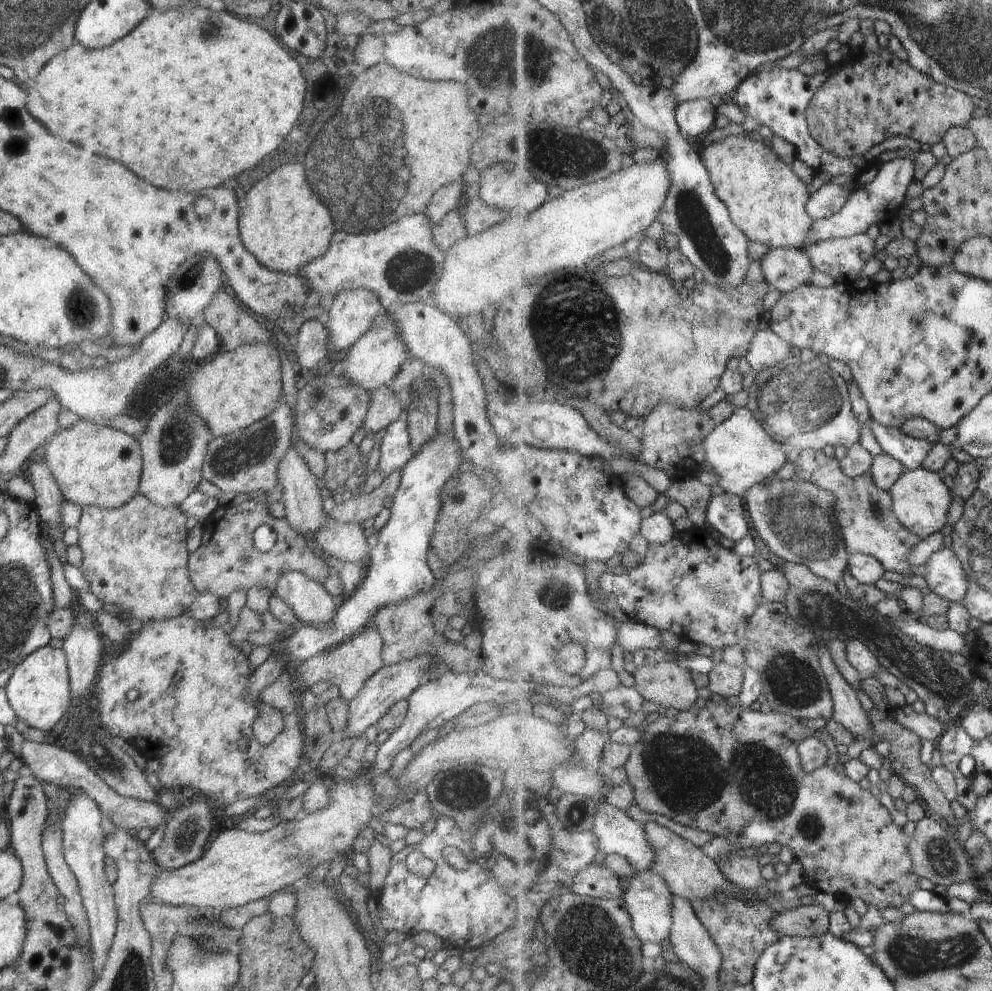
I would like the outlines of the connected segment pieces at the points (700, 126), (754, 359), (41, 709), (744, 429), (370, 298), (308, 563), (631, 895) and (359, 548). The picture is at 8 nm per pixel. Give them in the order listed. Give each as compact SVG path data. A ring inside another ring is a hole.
M707 99L684 102L677 108L681 132L690 141L695 141L700 134L715 129L717 117L717 109Z
M760 325L750 344L747 360L758 374L766 372L769 375L772 368L786 358L795 356L796 352L796 349L771 327L762 328Z
M44 646L26 656L14 668L4 690L8 705L16 717L32 728L49 734L66 714L72 700L70 678L64 652L52 646Z
M738 408L730 420L726 420L706 438L707 470L720 476L720 486L726 493L745 498L750 488L764 483L782 470L790 461L790 448L770 436L762 421L750 408Z
M352 288L346 292L338 292L332 300L332 306L327 309L330 318L326 321L328 330L328 352L330 350L344 352L350 349L374 324L378 314L384 312L380 300L372 292L364 288Z
M246 500L242 504L222 504L204 520L202 525L202 544L193 554L189 554L188 572L196 592L199 594L211 594L217 597L221 604L234 592L244 590L248 592L254 586L268 588L274 595L278 578L282 578L283 572L302 572L308 580L324 586L333 571L320 557L317 557L308 547L303 537L290 527L285 518L274 518L264 503L256 500ZM267 524L276 533L276 544L269 552L261 552L253 544L253 533L257 527Z
M640 871L634 882L626 887L624 898L630 915L634 916L634 930L644 943L660 944L673 935L674 927L674 894L670 884L658 872Z
M329 519L318 532L316 542L328 555L345 562L365 561L369 555L367 538L360 525Z

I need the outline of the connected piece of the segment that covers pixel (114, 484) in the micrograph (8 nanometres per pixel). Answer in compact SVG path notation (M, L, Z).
M79 420L70 428L59 429L41 455L63 498L80 508L120 508L138 493L142 474L139 443L132 436L114 428L98 428Z

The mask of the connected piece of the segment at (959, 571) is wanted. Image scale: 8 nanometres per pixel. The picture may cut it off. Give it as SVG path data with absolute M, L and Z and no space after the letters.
M952 549L938 550L930 556L924 567L926 568L924 578L932 592L960 605L968 598L970 592L968 572Z

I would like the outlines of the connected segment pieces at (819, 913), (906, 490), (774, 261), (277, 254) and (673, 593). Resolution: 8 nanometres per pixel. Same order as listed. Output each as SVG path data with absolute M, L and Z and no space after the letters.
M812 904L780 913L774 928L788 936L824 936L831 933L831 913L822 904Z
M924 467L917 470L906 469L902 478L890 490L890 494L894 498L894 512L902 524L923 540L940 532L948 524L950 506L955 498L938 472L930 472Z
M800 248L770 249L763 266L766 279L780 293L795 292L802 286L810 285L810 277L818 271L806 249Z
M286 164L274 170L246 194L243 200L246 209L238 216L240 240L245 250L265 268L290 276L324 256L335 233L326 206L312 194L304 172L302 164Z
M692 528L677 532L676 538L668 544L651 544L647 557L638 567L627 571L609 569L600 582L604 595L630 619L654 626L662 632L673 632L682 639L720 649L743 645L749 632L750 618L767 602L762 592L762 576L764 572L757 557L738 556L733 549L714 540L710 530Z

